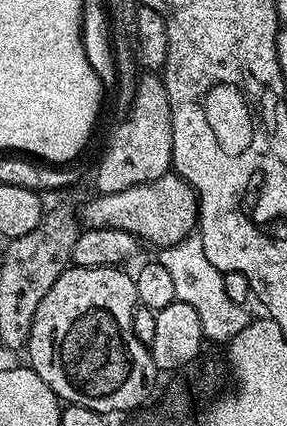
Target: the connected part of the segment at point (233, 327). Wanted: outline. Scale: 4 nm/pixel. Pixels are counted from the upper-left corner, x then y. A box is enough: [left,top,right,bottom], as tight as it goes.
[157,234,253,345]

